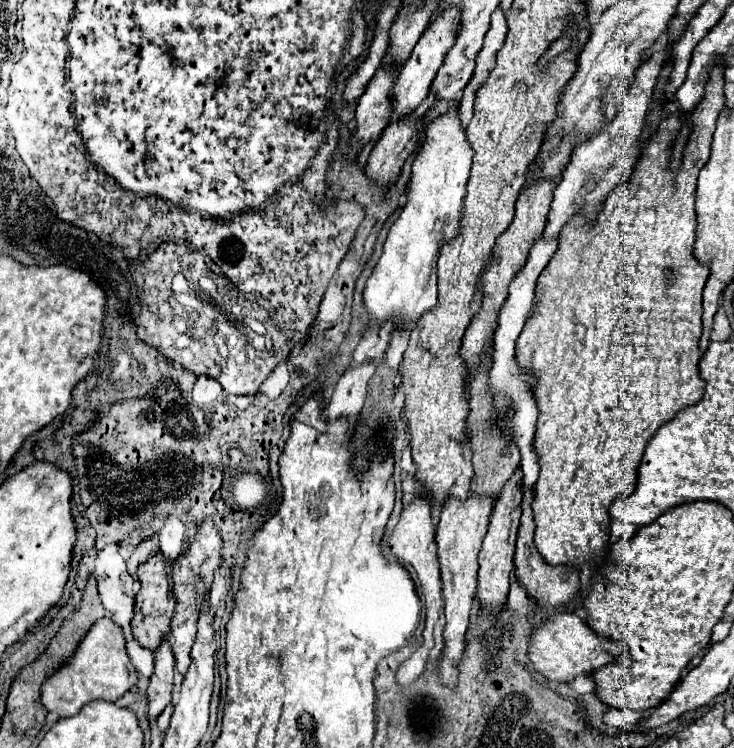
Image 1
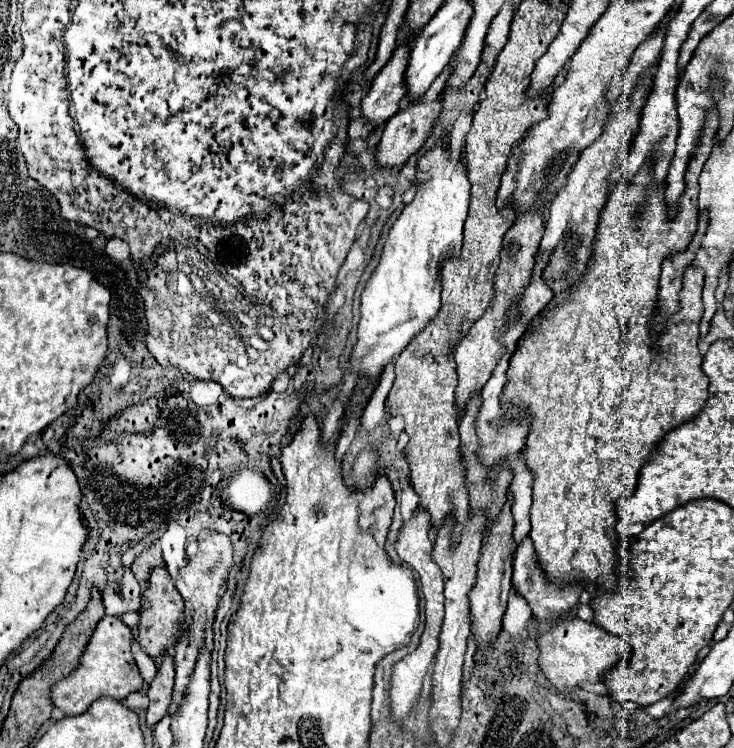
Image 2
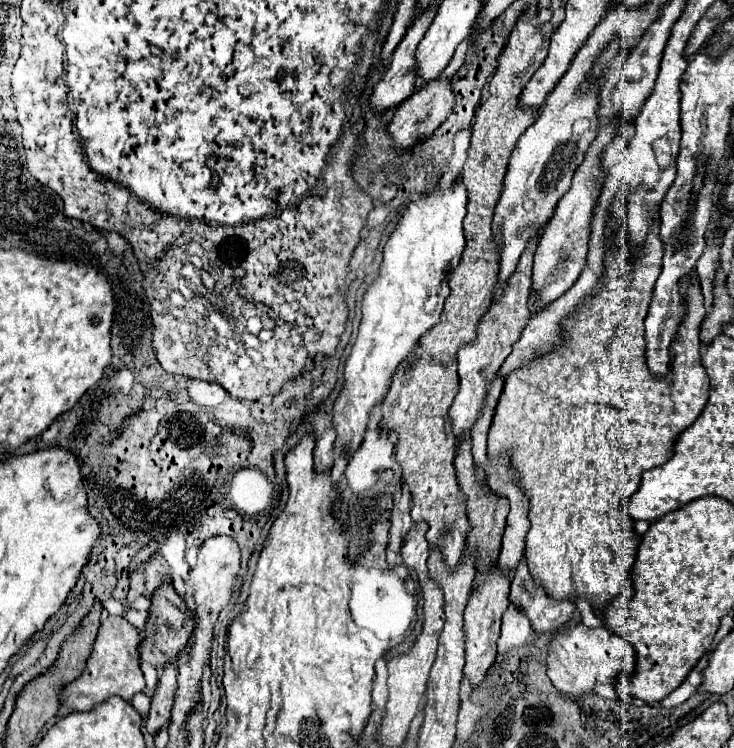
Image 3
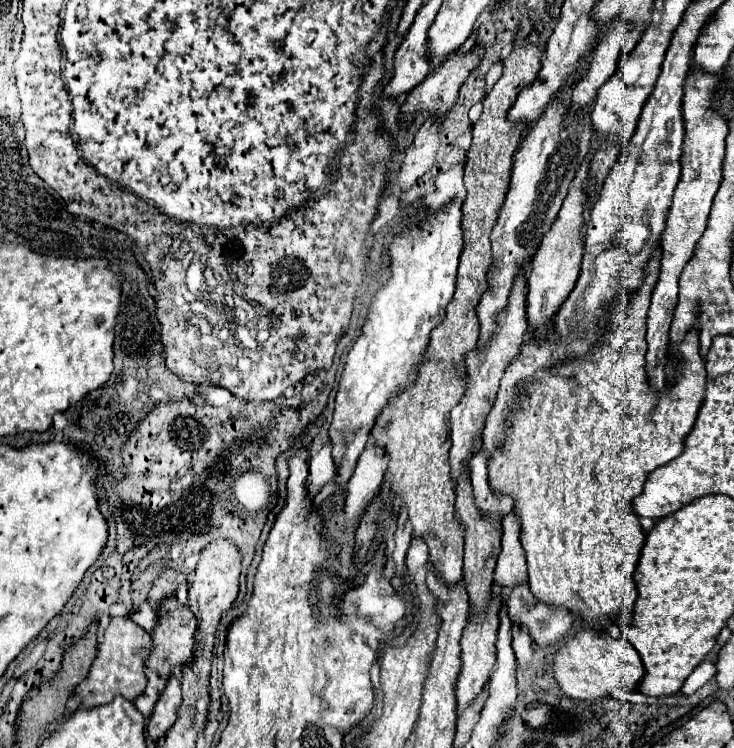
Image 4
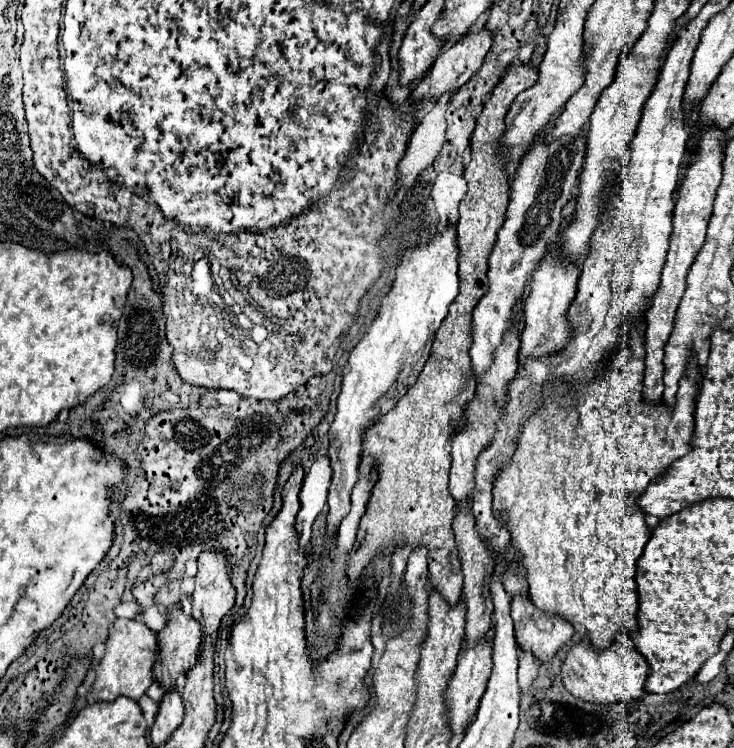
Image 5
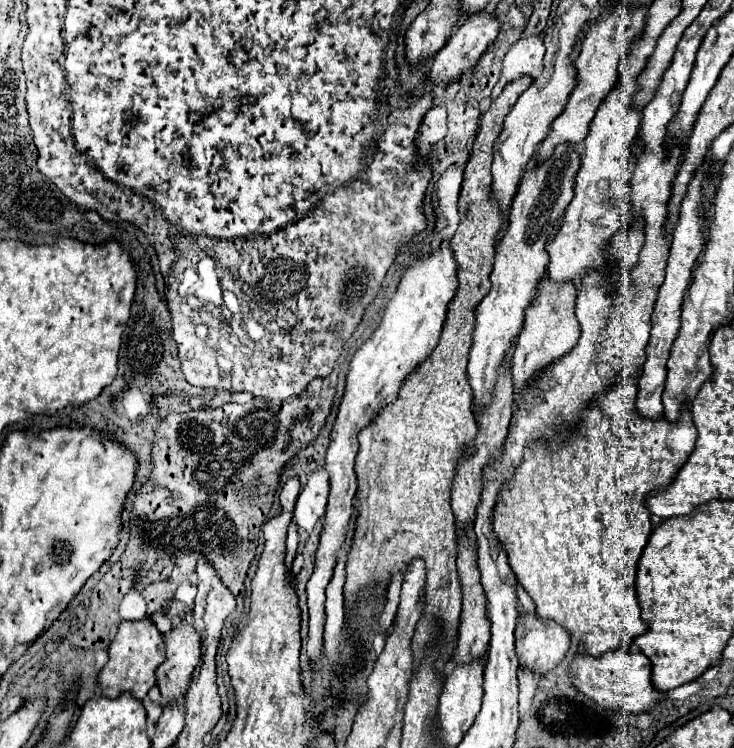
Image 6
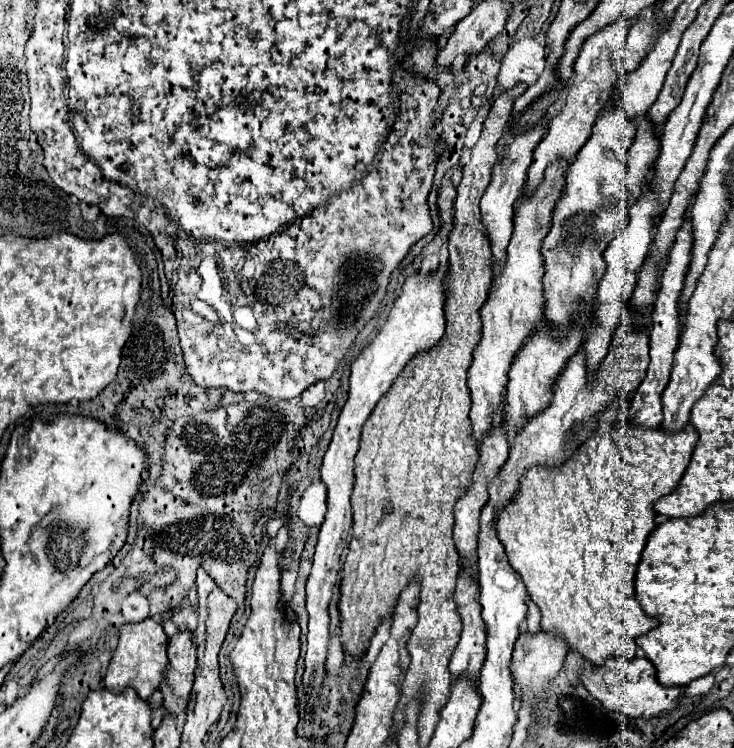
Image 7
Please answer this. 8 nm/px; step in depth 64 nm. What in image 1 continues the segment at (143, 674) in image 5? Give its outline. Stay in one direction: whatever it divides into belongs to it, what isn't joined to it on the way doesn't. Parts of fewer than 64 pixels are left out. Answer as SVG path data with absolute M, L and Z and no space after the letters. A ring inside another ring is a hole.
M106 616L92 626L92 632L88 632L84 644L80 644L70 664L64 664L60 672L56 672L44 682L42 702L48 712L56 712L58 716L66 718L66 716L76 716L82 710L82 706L86 706L92 700L114 702L122 698L128 690L132 690L136 684L138 684L138 672L126 654L124 632L112 618Z

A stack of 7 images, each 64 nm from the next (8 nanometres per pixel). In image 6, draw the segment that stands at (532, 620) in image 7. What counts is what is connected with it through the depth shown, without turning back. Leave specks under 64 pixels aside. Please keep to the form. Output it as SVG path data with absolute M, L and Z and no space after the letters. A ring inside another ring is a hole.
M518 584L518 602L520 602L520 608L528 614L534 614L536 612L536 604L530 600L530 596L524 592L524 588Z

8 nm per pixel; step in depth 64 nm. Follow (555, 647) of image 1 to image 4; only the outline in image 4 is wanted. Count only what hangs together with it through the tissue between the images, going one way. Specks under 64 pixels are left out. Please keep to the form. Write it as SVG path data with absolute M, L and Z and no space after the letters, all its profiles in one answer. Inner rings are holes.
M590 628L572 636L554 656L554 676L560 688L578 700L598 700L610 696L612 690L622 688L636 692L644 678L644 664L640 654L626 638L614 638L612 634L594 634Z

